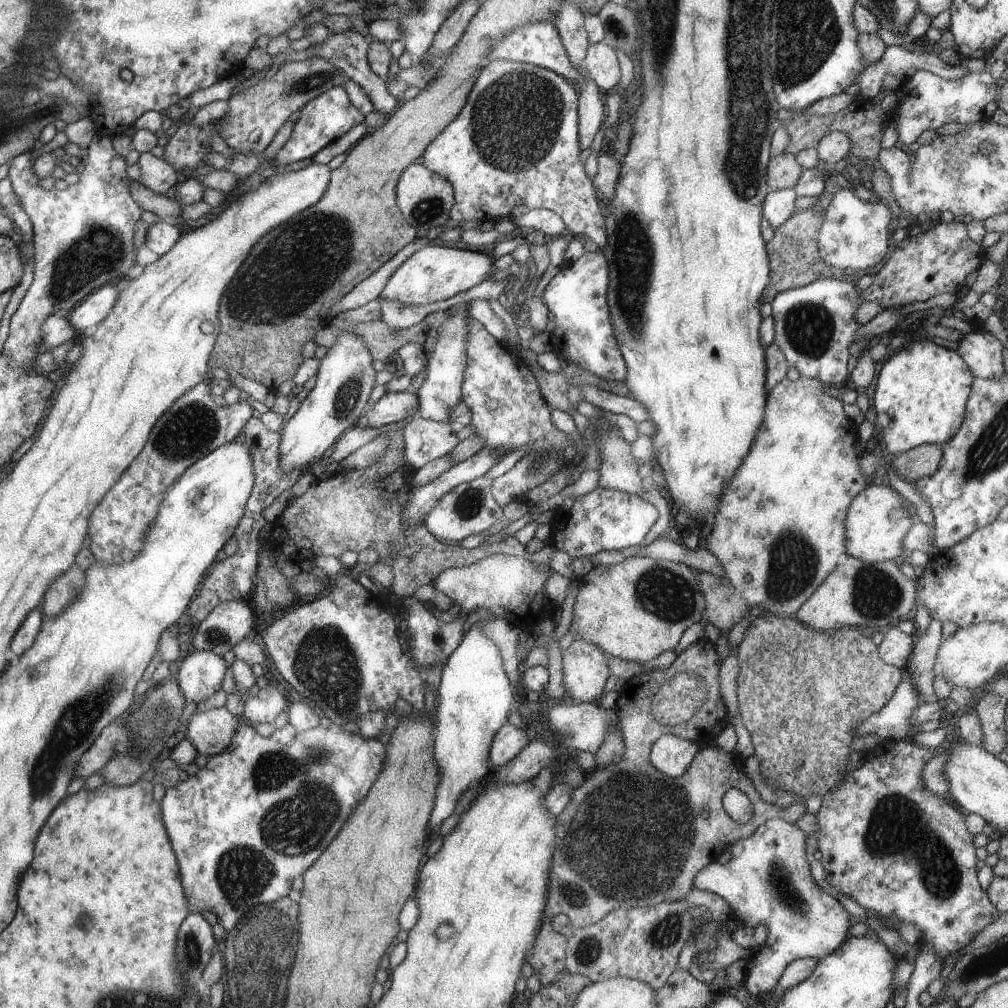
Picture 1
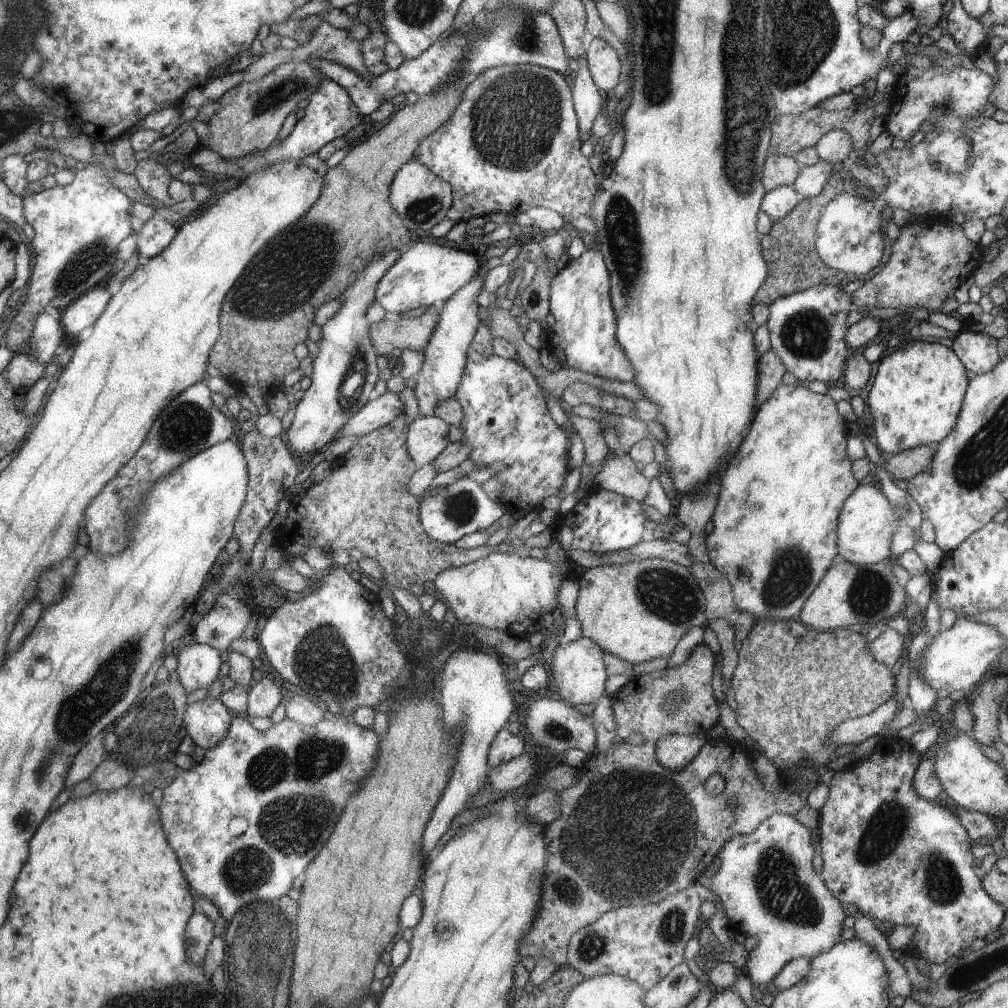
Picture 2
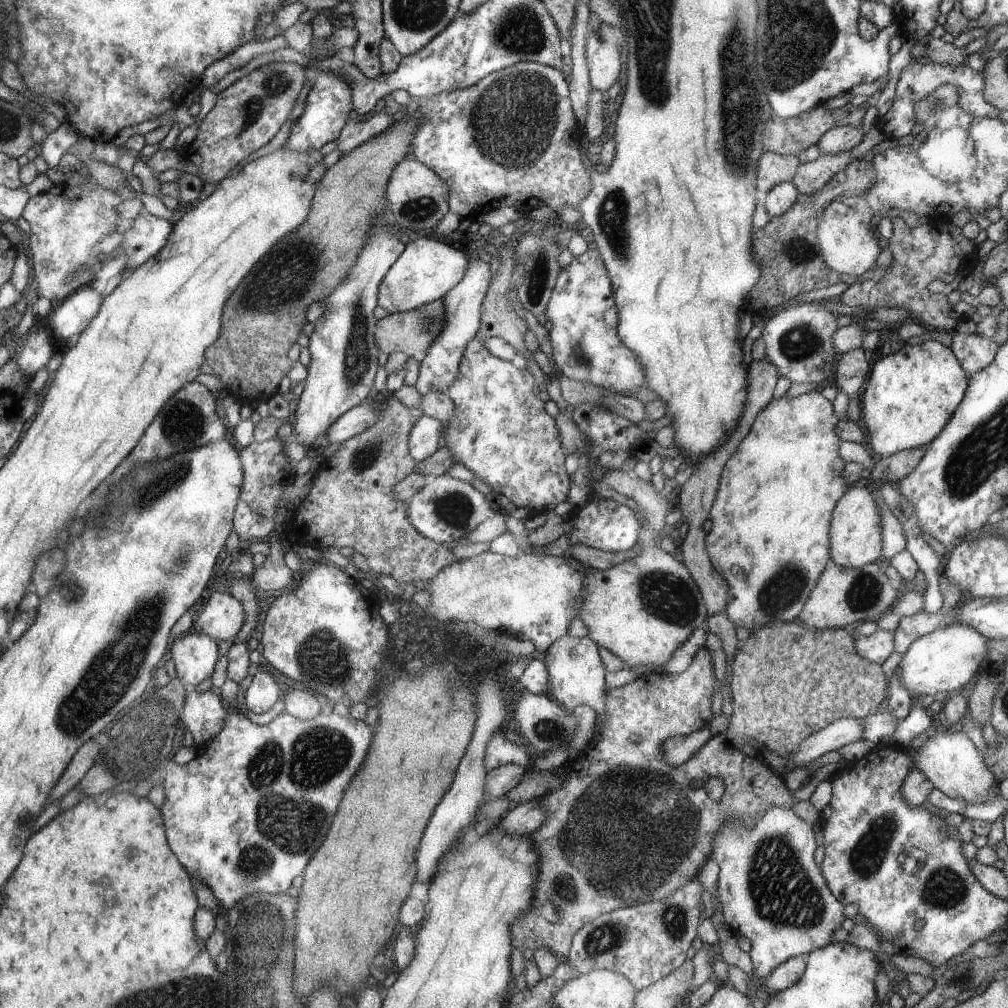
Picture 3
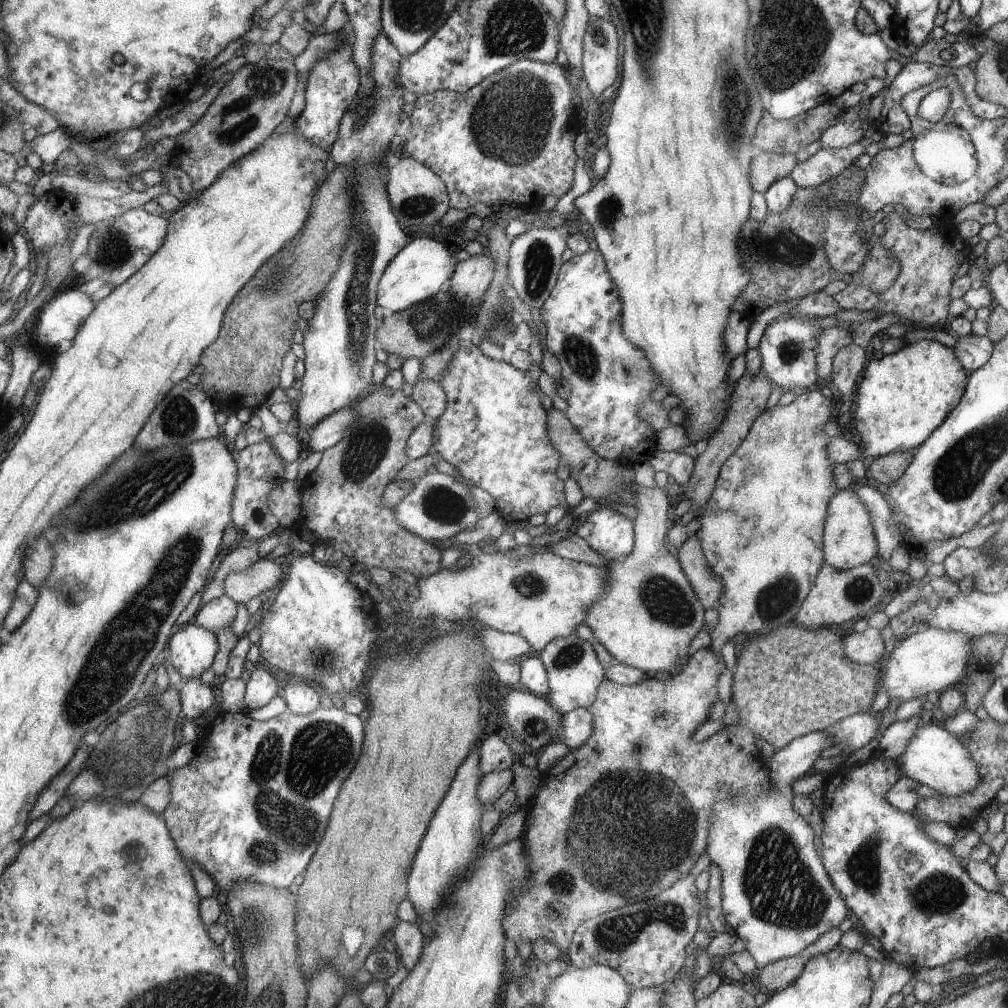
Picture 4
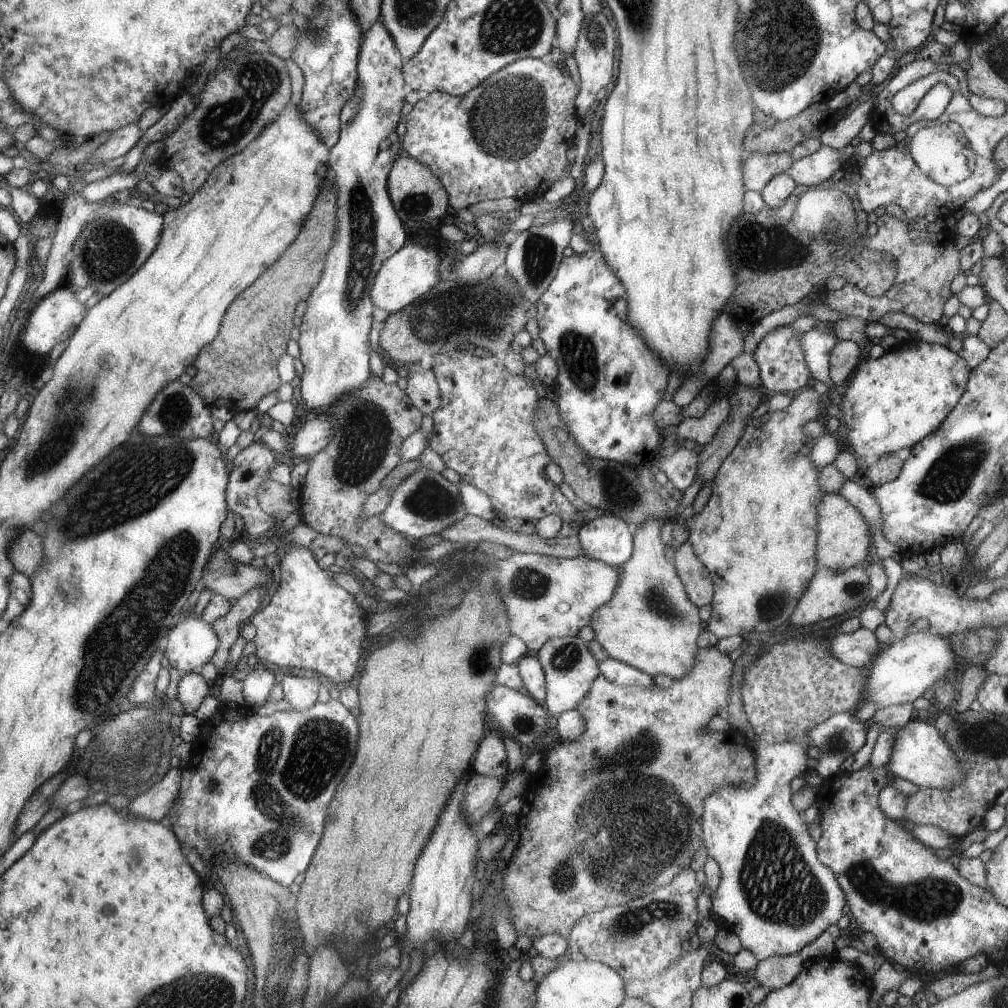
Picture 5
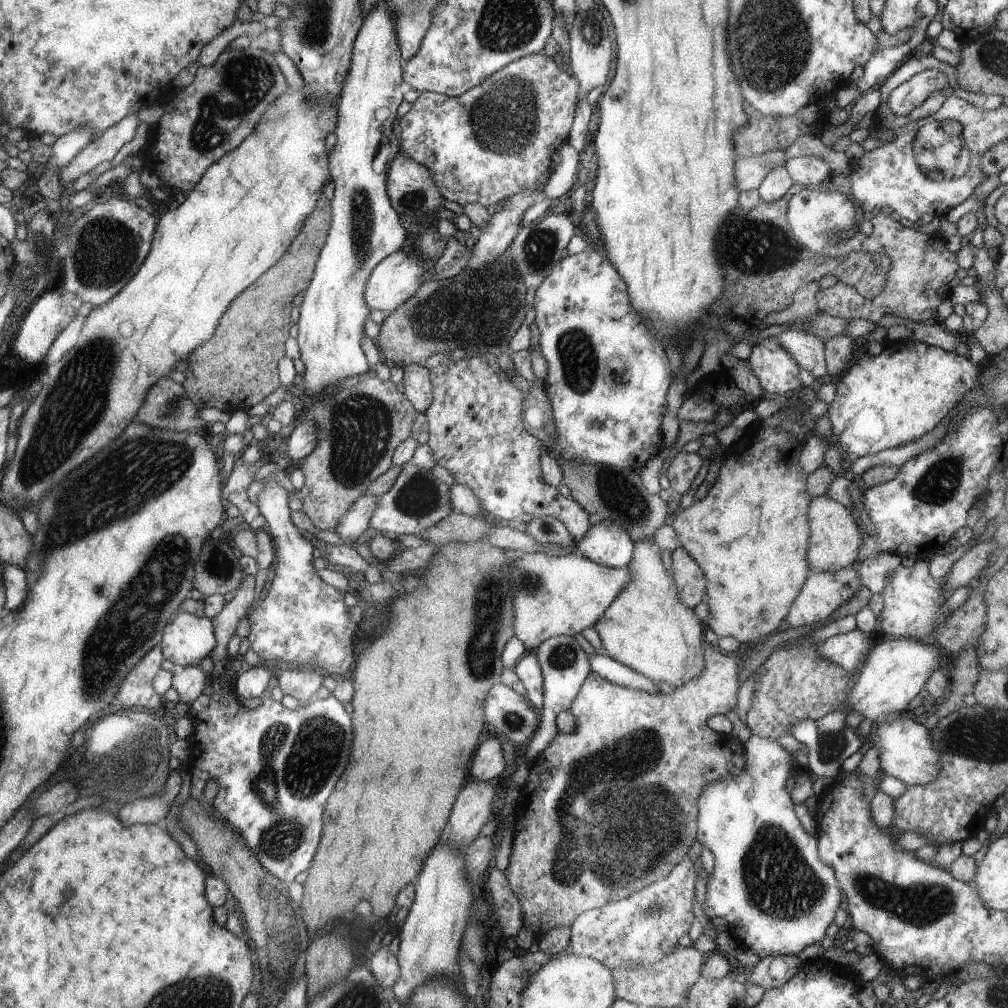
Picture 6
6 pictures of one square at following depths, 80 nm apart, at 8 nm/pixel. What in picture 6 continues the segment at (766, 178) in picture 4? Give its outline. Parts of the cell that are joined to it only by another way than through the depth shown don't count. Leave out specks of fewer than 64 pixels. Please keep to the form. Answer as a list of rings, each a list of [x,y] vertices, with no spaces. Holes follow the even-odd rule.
[[[770,151],[761,155],[737,157],[736,182],[741,191],[756,190],[764,177],[776,167],[784,167],[787,163],[785,151]]]

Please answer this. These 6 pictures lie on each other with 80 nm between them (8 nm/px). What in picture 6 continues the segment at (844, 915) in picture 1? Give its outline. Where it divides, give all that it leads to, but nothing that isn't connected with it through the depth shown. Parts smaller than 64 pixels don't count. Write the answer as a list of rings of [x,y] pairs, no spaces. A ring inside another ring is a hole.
[[[752,735],[745,745],[745,755],[747,758],[744,770],[739,773],[738,776],[733,775],[725,779],[720,779],[706,784],[705,790],[702,791],[701,798],[698,804],[701,805],[701,811],[698,813],[698,840],[700,844],[706,846],[715,858],[715,870],[712,876],[708,876],[706,904],[703,907],[703,912],[708,916],[709,920],[713,918],[724,918],[728,921],[729,928],[738,930],[738,938],[741,940],[741,944],[745,944],[753,950],[760,958],[771,954],[779,955],[798,955],[806,946],[814,944],[814,942],[820,942],[824,936],[826,936],[826,928],[832,924],[834,916],[836,916],[836,910],[840,908],[842,904],[842,890],[840,890],[839,880],[836,880],[837,876],[834,876],[834,868],[826,866],[820,862],[819,848],[816,848],[816,835],[810,836],[796,812],[794,812],[794,804],[792,804],[792,796],[788,793],[786,782],[791,776],[794,777],[800,767],[797,763],[796,756],[792,752],[788,752],[784,746],[780,745],[778,741],[772,739],[766,739]]]

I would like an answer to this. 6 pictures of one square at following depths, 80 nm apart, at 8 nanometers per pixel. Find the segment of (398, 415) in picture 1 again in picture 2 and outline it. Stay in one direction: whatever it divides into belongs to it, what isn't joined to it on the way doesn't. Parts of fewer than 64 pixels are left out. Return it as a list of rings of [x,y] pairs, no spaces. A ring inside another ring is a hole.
[[[390,391],[384,392],[382,396],[370,403],[365,408],[358,410],[342,428],[342,436],[358,436],[369,434],[382,426],[386,426],[398,416],[406,412],[404,410],[404,402],[400,400],[398,394]]]

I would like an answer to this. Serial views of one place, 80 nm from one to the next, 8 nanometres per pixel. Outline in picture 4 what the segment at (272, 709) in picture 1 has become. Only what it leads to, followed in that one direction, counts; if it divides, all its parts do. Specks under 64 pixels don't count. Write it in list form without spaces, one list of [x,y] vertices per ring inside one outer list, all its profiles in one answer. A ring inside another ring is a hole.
[[[258,669],[253,672],[246,684],[245,704],[249,711],[264,708],[278,694],[280,683],[268,670]]]

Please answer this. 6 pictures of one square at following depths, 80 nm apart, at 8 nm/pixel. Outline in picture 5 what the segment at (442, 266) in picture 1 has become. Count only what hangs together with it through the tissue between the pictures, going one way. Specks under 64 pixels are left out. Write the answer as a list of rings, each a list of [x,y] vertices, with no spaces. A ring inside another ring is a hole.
[[[424,242],[408,244],[396,255],[390,256],[378,272],[371,290],[371,296],[373,296],[378,308],[395,313],[432,291],[440,283],[440,274],[438,274],[440,262],[442,262],[440,252],[434,246],[424,244]]]

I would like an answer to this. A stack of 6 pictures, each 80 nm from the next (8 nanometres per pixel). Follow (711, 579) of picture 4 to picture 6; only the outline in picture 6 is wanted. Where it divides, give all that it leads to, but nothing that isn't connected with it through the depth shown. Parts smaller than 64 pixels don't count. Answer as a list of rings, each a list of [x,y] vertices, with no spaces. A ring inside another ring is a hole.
[[[682,545],[672,551],[672,572],[681,600],[690,608],[699,605],[706,596],[707,580],[698,563]]]

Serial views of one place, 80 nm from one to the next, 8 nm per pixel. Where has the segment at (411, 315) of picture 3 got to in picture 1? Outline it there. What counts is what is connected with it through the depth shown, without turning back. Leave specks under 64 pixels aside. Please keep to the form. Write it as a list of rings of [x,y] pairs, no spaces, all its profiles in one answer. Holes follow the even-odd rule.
[[[381,319],[371,322],[362,322],[356,328],[356,334],[364,340],[370,352],[373,353],[374,360],[390,363],[397,351],[406,344],[424,345],[431,331],[428,322],[424,319],[419,324],[414,324],[410,328],[396,330],[390,328]]]

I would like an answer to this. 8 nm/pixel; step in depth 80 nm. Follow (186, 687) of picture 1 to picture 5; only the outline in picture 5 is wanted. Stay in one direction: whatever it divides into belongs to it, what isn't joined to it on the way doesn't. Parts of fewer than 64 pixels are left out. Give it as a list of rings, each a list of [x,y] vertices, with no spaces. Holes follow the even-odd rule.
[[[184,614],[178,626],[166,635],[167,643],[164,645],[164,655],[168,657],[170,666],[181,673],[201,672],[201,668],[210,662],[220,648],[220,637],[213,625],[200,620],[196,614]]]

